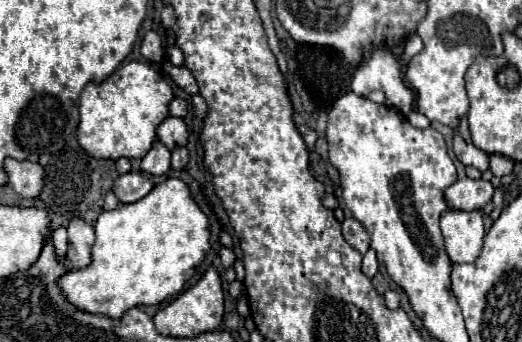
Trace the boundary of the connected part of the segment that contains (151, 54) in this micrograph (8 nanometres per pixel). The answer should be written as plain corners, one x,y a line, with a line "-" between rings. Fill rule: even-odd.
154,30
146,32
144,40
142,40
142,46
140,46
140,52
142,56
152,62
152,64
160,64
162,58
164,58
164,50
162,50
162,44
160,44
160,38

